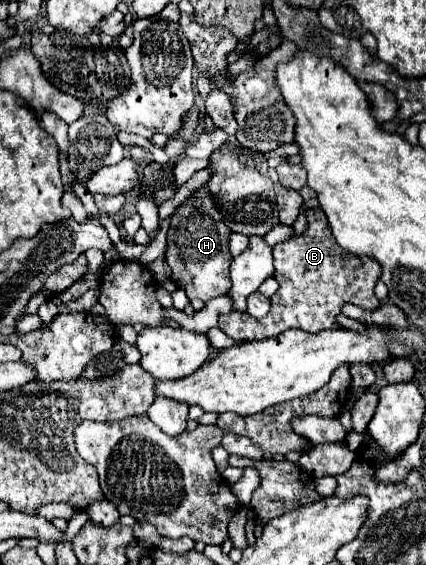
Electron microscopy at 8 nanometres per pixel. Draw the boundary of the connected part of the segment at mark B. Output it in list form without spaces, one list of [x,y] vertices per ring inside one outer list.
[[[307,209],[307,231],[291,237],[289,241],[277,243],[273,247],[275,257],[275,279],[279,283],[277,293],[271,297],[269,315],[263,319],[253,319],[249,313],[227,313],[219,315],[219,327],[235,341],[267,339],[283,333],[291,327],[299,327],[309,333],[323,329],[341,327],[337,317],[345,303],[365,307],[367,311],[377,309],[381,301],[375,297],[373,289],[379,281],[381,267],[371,257],[355,257],[341,249],[333,239],[325,213],[317,209]]]

